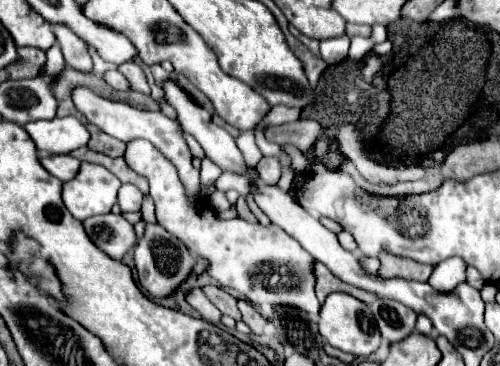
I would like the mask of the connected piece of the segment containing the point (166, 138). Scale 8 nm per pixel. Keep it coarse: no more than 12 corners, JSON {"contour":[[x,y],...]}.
{"contour":[[86,86],[72,102],[104,134],[152,142],[196,200],[198,170],[182,132],[162,112],[118,104]]}

